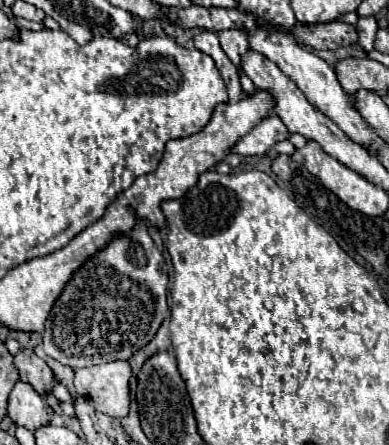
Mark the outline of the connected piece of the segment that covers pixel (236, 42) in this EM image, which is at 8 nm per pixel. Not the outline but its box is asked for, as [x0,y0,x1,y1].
[218,30,250,74]

